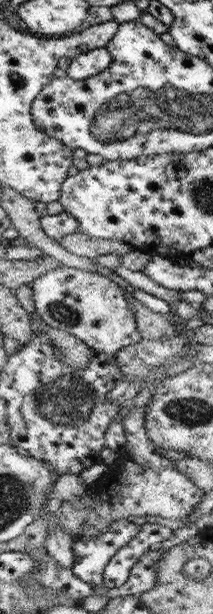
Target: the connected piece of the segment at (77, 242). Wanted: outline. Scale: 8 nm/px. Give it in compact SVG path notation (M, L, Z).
M80 231L66 235L60 242L68 251L92 260L106 253L116 253L122 256L133 249L130 244L122 239L94 239L87 233Z

